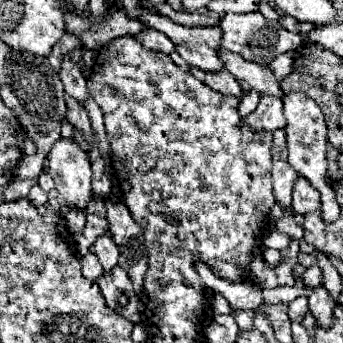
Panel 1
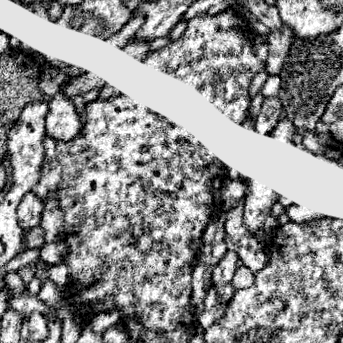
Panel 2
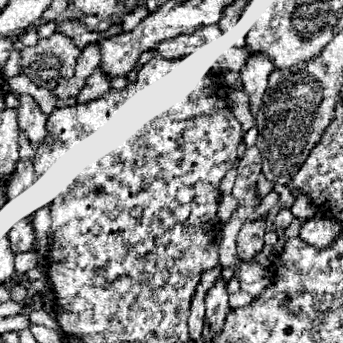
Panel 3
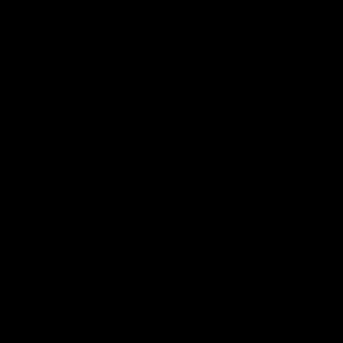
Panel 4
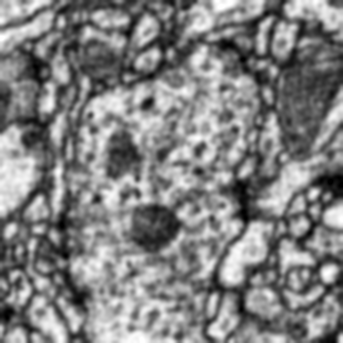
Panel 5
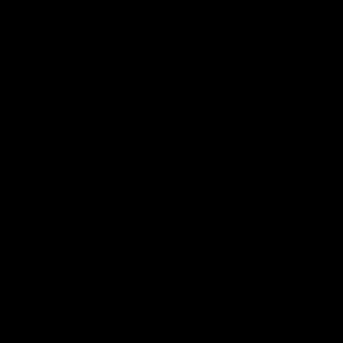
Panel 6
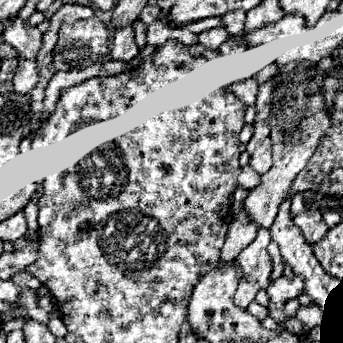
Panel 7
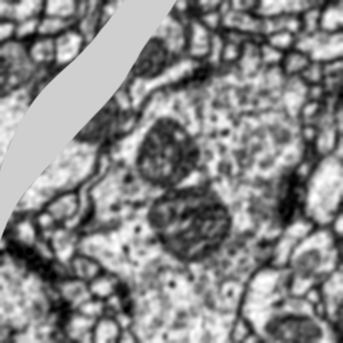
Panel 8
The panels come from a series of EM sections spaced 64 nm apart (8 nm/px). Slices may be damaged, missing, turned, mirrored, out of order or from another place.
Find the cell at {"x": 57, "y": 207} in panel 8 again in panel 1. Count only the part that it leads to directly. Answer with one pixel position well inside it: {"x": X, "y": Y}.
{"x": 305, "y": 199}

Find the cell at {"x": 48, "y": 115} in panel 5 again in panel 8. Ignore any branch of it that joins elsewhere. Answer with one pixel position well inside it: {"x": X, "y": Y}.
{"x": 70, "y": 44}

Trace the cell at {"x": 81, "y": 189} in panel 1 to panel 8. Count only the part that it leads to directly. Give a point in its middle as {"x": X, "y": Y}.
{"x": 272, "y": 313}

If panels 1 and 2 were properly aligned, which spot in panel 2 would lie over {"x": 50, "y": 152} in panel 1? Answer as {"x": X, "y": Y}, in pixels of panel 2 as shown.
{"x": 299, "y": 125}

